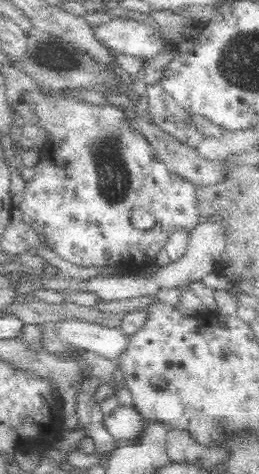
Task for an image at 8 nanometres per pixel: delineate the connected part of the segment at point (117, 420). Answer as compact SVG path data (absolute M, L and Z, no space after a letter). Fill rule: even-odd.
M118 406L105 419L105 424L110 430L110 435L116 437L123 445L136 445L140 443L147 432L145 417L134 406Z

